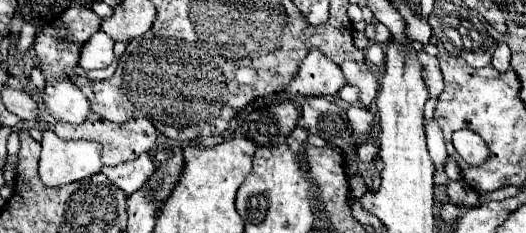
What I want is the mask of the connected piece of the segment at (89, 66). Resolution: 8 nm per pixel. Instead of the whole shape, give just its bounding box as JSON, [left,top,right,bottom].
[79,30,115,70]

